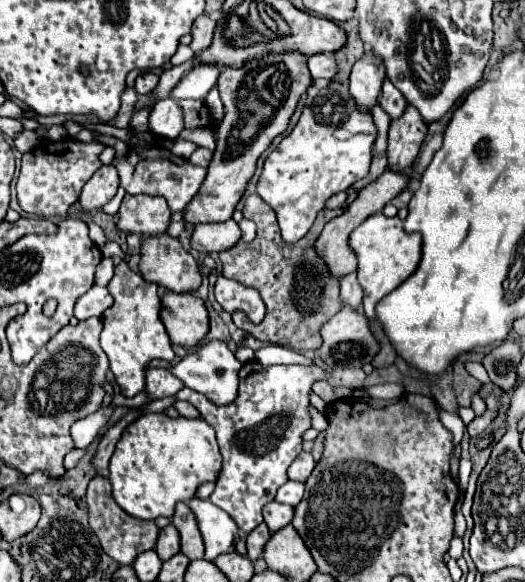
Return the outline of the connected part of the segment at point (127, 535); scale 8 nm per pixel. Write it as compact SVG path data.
M97 475L87 489L87 505L89 505L89 525L95 531L95 535L101 541L103 551L115 559L119 565L131 565L137 555L141 555L143 551L149 551L155 547L157 541L157 525L153 521L143 521L143 519L135 519L131 515L127 515L113 499L111 495L111 483L107 477Z

